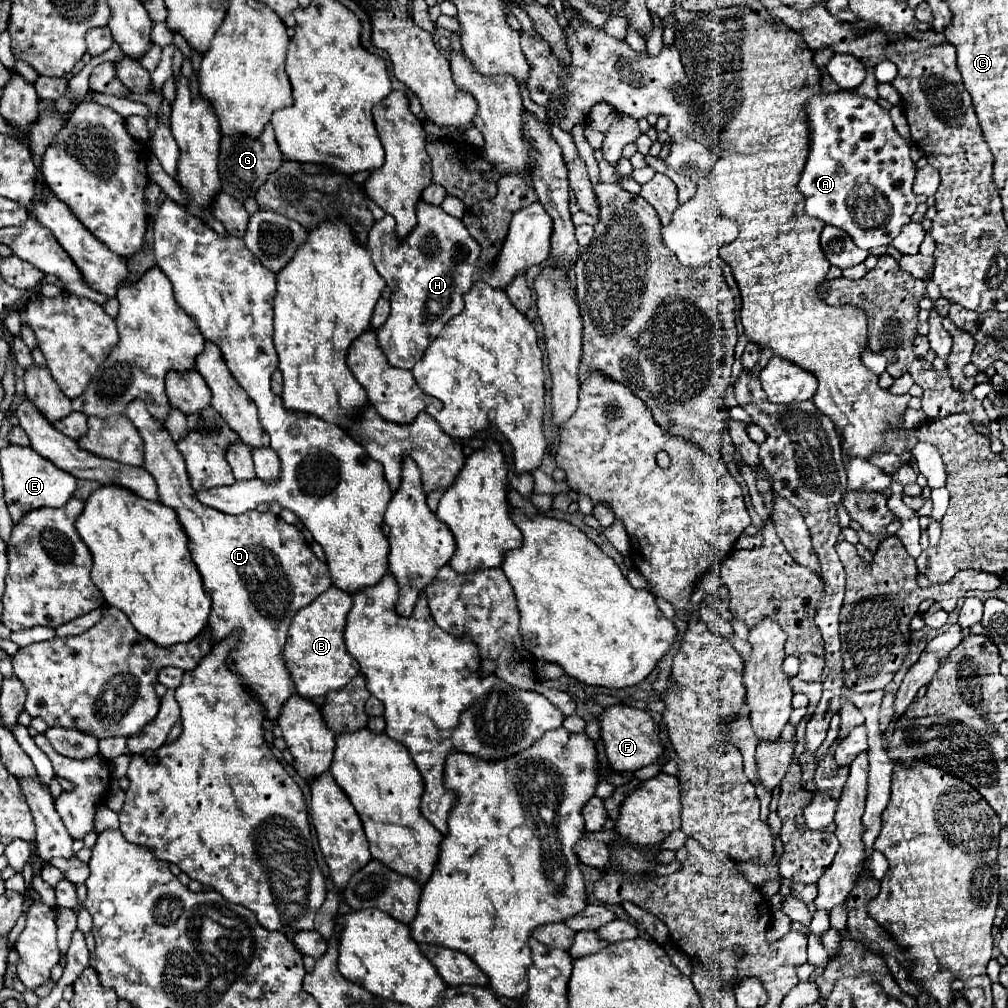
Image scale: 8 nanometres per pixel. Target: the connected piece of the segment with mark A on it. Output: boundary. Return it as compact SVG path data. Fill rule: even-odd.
M841 91L809 99L807 119L811 149L799 181L807 215L845 229L861 249L891 245L915 213L917 201L911 187L917 169L909 157L907 141L897 133L889 113L855 91ZM859 187L875 191L855 191Z

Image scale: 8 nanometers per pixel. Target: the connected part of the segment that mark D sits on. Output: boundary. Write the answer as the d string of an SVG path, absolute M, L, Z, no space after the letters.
M139 399L127 407L125 415L131 419L131 423L137 427L137 431L143 437L143 443L145 443L145 465L143 467L157 481L161 503L171 507L177 513L179 523L189 539L187 547L191 551L191 557L205 581L205 591L213 601L209 621L207 621L211 643L217 645L223 639L227 639L229 635L239 637L239 645L227 655L227 667L241 677L243 687L247 687L251 699L255 699L257 703L263 705L265 717L269 721L277 721L281 707L291 699L291 695L297 695L295 683L291 681L291 675L289 675L285 659L283 659L283 645L287 639L287 629L299 609L309 605L317 595L321 595L323 591L327 591L331 587L329 569L327 569L325 561L319 561L313 555L313 551L305 543L303 533L295 525L289 525L281 517L273 515L271 511L267 511L267 513L247 511L247 513L241 513L235 517L235 515L225 515L221 511L215 511L215 509L199 503L193 495L195 493L193 487L189 485L183 457L179 455L179 449L173 443L169 431L159 427L155 423L155 419L151 419L145 403Z

